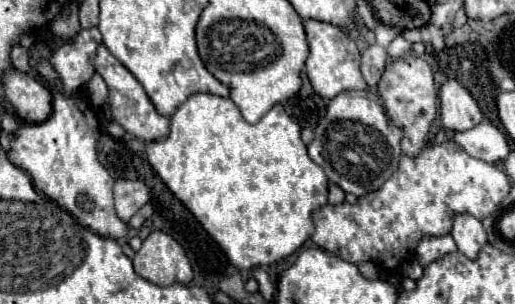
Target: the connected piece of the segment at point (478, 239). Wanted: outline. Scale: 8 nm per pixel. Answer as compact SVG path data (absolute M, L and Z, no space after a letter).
M459 214L453 218L451 236L457 242L459 252L463 252L471 260L475 260L481 248L487 244L487 234L483 224L477 218L471 218L469 214Z

